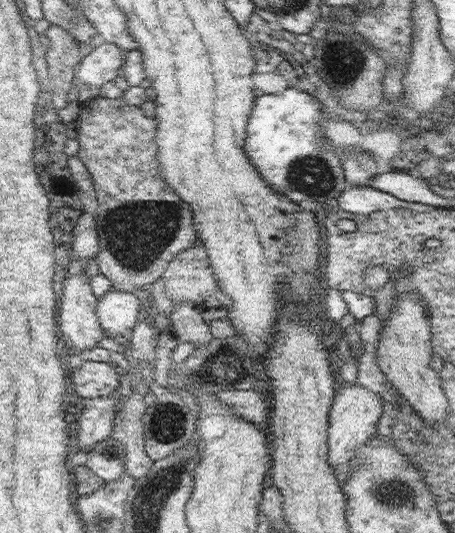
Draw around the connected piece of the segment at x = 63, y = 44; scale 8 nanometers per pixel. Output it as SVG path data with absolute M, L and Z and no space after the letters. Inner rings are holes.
M51 24L45 35L50 39L45 55L53 107L60 110L69 104L68 90L74 84L75 67L81 61L80 44L58 25Z

